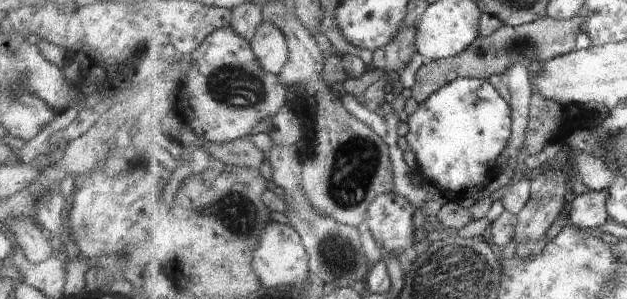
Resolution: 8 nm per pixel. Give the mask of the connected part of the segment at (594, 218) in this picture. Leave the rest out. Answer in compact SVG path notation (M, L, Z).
M590 190L574 199L567 214L574 225L583 230L599 228L609 221L608 202L610 198L609 190L601 192Z

